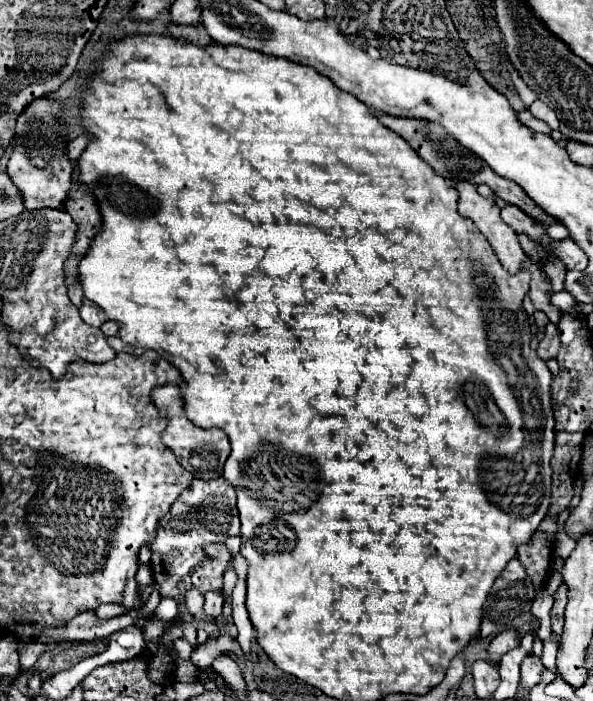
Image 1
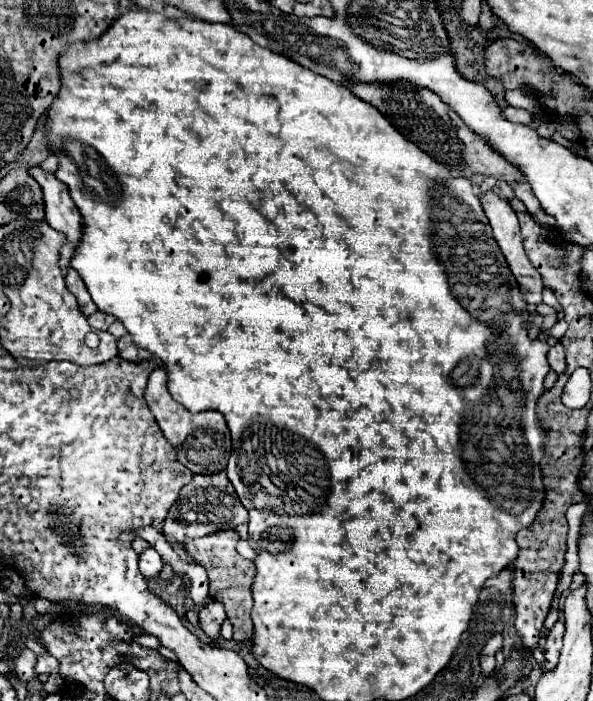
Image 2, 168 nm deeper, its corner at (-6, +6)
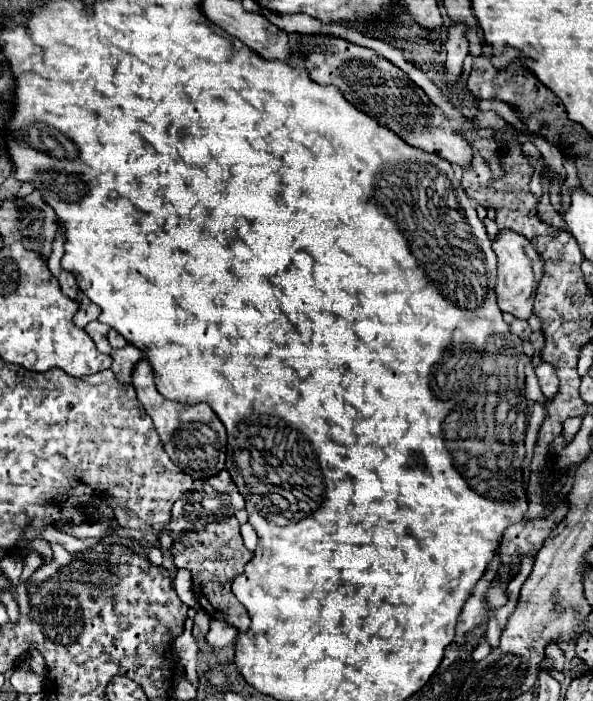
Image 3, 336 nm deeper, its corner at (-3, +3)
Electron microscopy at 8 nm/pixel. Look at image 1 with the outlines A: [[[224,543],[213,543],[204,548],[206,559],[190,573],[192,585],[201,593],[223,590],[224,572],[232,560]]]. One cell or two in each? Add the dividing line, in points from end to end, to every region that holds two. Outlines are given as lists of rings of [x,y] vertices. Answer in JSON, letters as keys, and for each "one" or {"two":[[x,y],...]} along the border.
{"A":"one"}

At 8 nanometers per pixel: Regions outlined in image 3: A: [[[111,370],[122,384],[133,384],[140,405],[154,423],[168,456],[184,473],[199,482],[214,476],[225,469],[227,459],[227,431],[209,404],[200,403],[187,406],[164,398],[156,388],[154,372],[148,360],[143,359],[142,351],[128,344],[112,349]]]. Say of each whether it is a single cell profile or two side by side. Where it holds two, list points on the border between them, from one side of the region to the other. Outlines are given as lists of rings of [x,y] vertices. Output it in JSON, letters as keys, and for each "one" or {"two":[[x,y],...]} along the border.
{"A":{"two":[[143,359],[134,368],[131,374],[131,383]]}}

